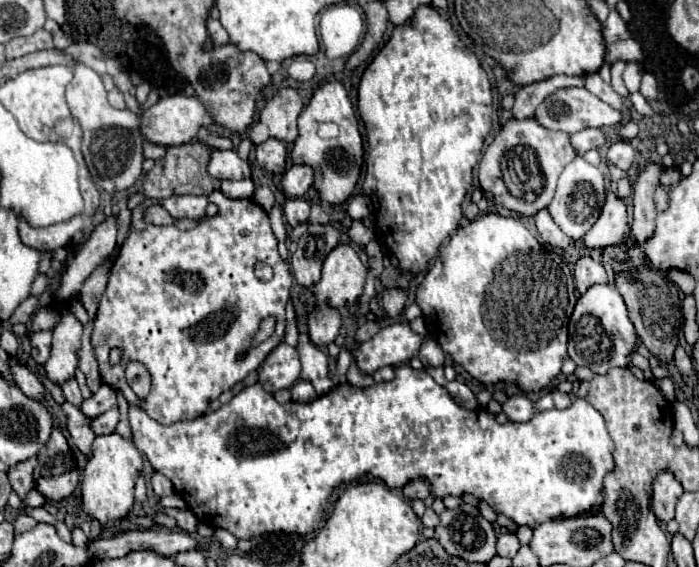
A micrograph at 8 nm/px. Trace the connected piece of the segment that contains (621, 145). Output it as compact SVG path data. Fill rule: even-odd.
M617 141L609 147L609 151L605 155L605 161L621 167L623 171L629 171L631 165L635 163L635 149L627 141Z

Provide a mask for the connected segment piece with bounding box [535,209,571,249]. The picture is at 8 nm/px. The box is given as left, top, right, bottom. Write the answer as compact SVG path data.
M541 209L535 215L535 223L537 223L537 231L545 243L549 243L553 247L561 247L561 249L565 249L571 243L571 239L555 225L555 221L551 219L547 209Z

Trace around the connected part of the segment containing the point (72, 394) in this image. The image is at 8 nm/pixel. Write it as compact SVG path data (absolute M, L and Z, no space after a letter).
M73 377L73 379L67 379L65 383L61 383L61 389L63 389L63 395L65 395L65 399L67 399L69 403L73 403L75 407L79 407L79 405L83 403L83 399L81 399L81 393L79 393L79 387L77 387L77 381L75 381L75 377Z

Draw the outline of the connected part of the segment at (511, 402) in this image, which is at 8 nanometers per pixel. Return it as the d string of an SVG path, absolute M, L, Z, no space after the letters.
M525 393L513 395L513 397L509 397L509 399L503 403L503 413L505 413L507 419L513 421L513 423L529 421L529 419L533 417L533 401L531 401L531 397L525 395Z

